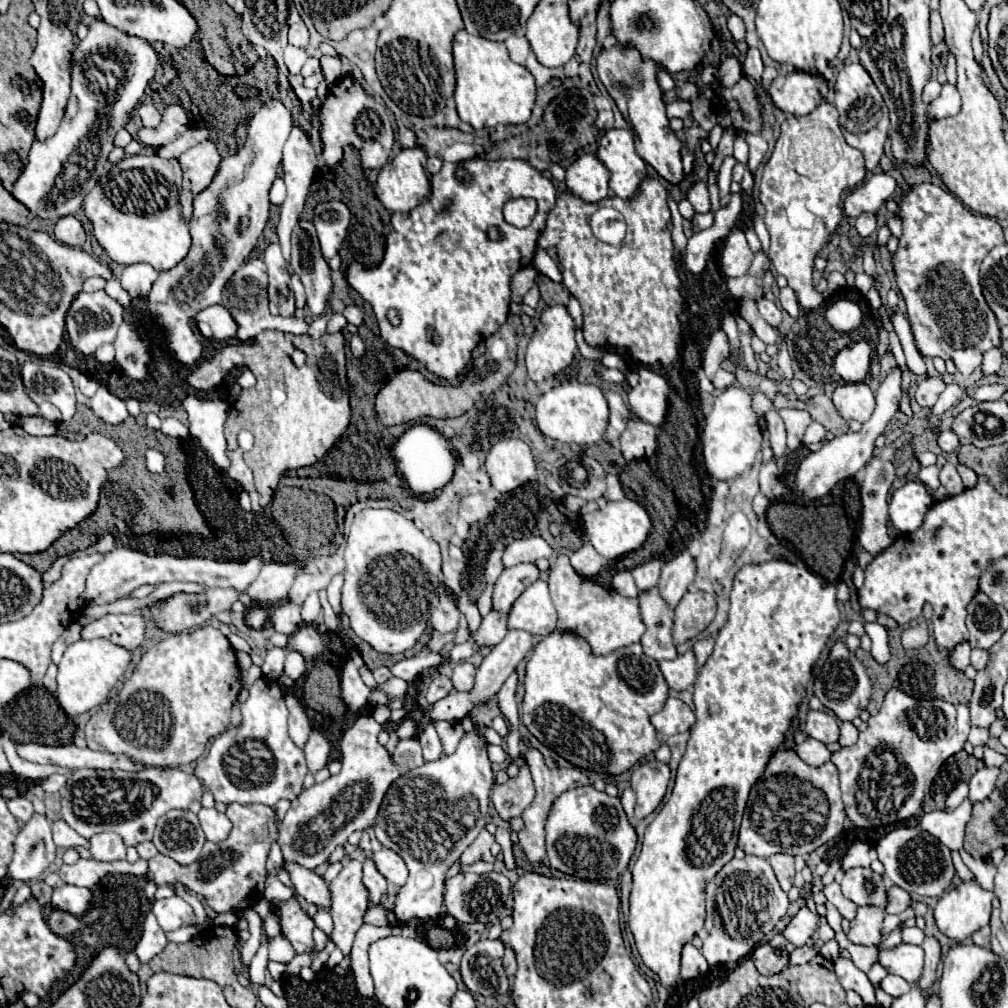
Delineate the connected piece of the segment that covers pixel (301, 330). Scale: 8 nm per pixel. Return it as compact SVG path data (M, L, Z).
M249 258L241 268L233 274L233 278L227 282L223 290L223 306L229 310L237 324L237 334L235 338L241 342L247 342L255 338L263 330L283 330L283 332L293 332L293 334L305 334L307 332L307 322L303 318L295 318L295 322L279 316L271 316L269 306L267 306L267 272L265 264L259 258Z

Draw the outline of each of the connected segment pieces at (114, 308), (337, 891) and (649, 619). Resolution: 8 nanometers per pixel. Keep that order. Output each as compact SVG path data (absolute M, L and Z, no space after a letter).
M97 290L91 294L79 292L65 318L71 346L83 354L93 354L101 344L113 342L117 328L123 322L123 314L125 314L125 308L115 298L111 298L105 290Z
M347 860L339 876L329 884L331 892L329 914L333 916L335 922L331 940L345 956L349 956L355 932L363 924L363 914L369 908L367 888L361 882L363 876L361 870L363 864L359 860Z
M649 590L647 594L639 594L641 616L647 626L641 636L641 646L647 656L653 660L671 660L677 656L677 648L671 640L673 628L673 610L659 598L659 590Z

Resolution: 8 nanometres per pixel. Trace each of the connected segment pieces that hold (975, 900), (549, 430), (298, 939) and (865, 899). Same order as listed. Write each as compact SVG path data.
M961 882L959 886L955 886L953 890L949 890L947 894L943 894L935 906L935 922L941 934L945 934L947 938L955 940L955 942L963 942L967 938L971 938L973 932L977 932L979 928L989 924L989 916L991 916L991 902L993 902L995 894L983 890L979 884L969 884L969 882Z
M565 384L545 392L537 402L537 426L553 440L567 444L593 446L605 434L609 424L609 408L603 392L593 384Z
M291 898L275 906L275 914L281 924L281 934L291 942L297 954L313 952L313 930L315 922L313 918L301 908L301 904Z
M851 868L845 872L841 882L843 896L855 902L857 906L887 906L887 886L883 876L871 868Z

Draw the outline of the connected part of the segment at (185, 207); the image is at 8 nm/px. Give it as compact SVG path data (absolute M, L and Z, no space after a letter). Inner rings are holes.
M181 188L181 190L179 190L179 202L181 202L183 216L189 220L189 216L191 216L191 210L193 210L193 206L191 206L191 202L193 202L193 194L191 194L189 190Z

